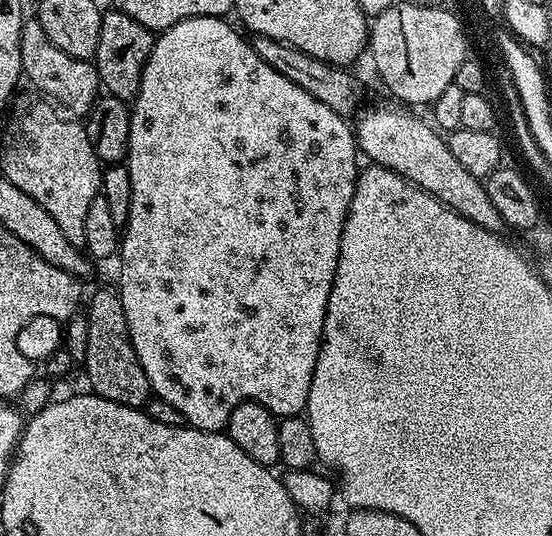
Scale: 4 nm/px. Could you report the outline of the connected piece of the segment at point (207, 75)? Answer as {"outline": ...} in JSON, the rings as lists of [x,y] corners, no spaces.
{"outline":[[[193,16],[187,20],[176,22],[155,39],[154,49],[150,51],[150,57],[144,66],[140,90],[132,101],[130,109],[130,141],[128,142],[128,150],[124,161],[132,174],[132,206],[128,210],[128,218],[124,225],[124,231],[120,236],[120,257],[122,256],[120,295],[124,306],[124,314],[126,315],[130,341],[136,350],[136,358],[140,362],[144,374],[148,374],[151,393],[164,398],[164,402],[169,402],[170,405],[176,406],[176,410],[180,410],[180,414],[188,421],[189,427],[199,428],[205,432],[223,431],[228,418],[232,414],[232,410],[236,410],[236,406],[242,403],[243,400],[254,400],[260,406],[264,406],[269,410],[273,416],[279,418],[305,413],[308,390],[312,386],[312,374],[316,370],[316,362],[320,354],[320,346],[322,345],[322,331],[324,330],[324,318],[326,317],[326,307],[328,306],[328,294],[334,285],[334,275],[336,274],[338,259],[340,258],[340,238],[342,237],[350,203],[354,197],[354,183],[358,181],[360,171],[360,163],[358,164],[360,153],[356,143],[356,132],[351,125],[350,128],[346,125],[349,124],[347,117],[329,109],[318,98],[308,94],[308,90],[302,90],[300,86],[296,86],[291,79],[284,77],[283,74],[280,74],[280,71],[274,69],[268,62],[264,62],[263,58],[260,58],[260,55],[254,49],[253,43],[249,39],[246,41],[241,36],[243,33],[237,27],[234,29],[228,21],[229,19],[221,16]]]}

